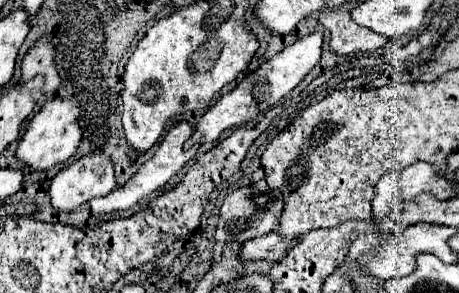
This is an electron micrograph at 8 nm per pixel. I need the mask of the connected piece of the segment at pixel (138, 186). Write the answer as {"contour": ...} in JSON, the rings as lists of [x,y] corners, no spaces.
{"contour":[[[180,122],[180,124],[176,124],[174,128],[170,128],[168,130],[168,134],[164,136],[164,140],[158,144],[158,148],[156,148],[156,152],[154,152],[154,156],[124,184],[124,186],[120,186],[120,188],[116,188],[116,190],[112,190],[108,196],[102,196],[102,198],[92,198],[92,202],[90,202],[90,208],[92,208],[92,218],[100,218],[100,216],[104,216],[104,214],[110,214],[110,212],[122,212],[122,210],[130,210],[130,208],[134,208],[140,200],[144,200],[144,198],[150,198],[156,190],[160,190],[160,188],[164,188],[180,170],[182,170],[182,166],[190,160],[190,152],[184,152],[182,150],[182,146],[184,146],[184,142],[188,140],[192,136],[192,126],[188,124],[188,122]]]}

